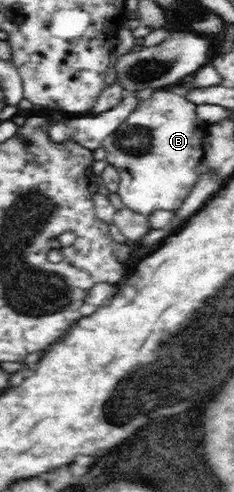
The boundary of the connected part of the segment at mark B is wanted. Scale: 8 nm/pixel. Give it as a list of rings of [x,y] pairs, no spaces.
[[[155,90],[147,100],[141,101],[139,108],[135,108],[135,112],[131,112],[129,118],[126,118],[113,134],[102,140],[102,147],[107,152],[105,160],[119,170],[121,181],[116,193],[128,210],[144,217],[153,216],[159,210],[175,212],[189,196],[197,177],[203,173],[203,136],[210,126],[210,123],[197,116],[195,105],[179,90]]]

